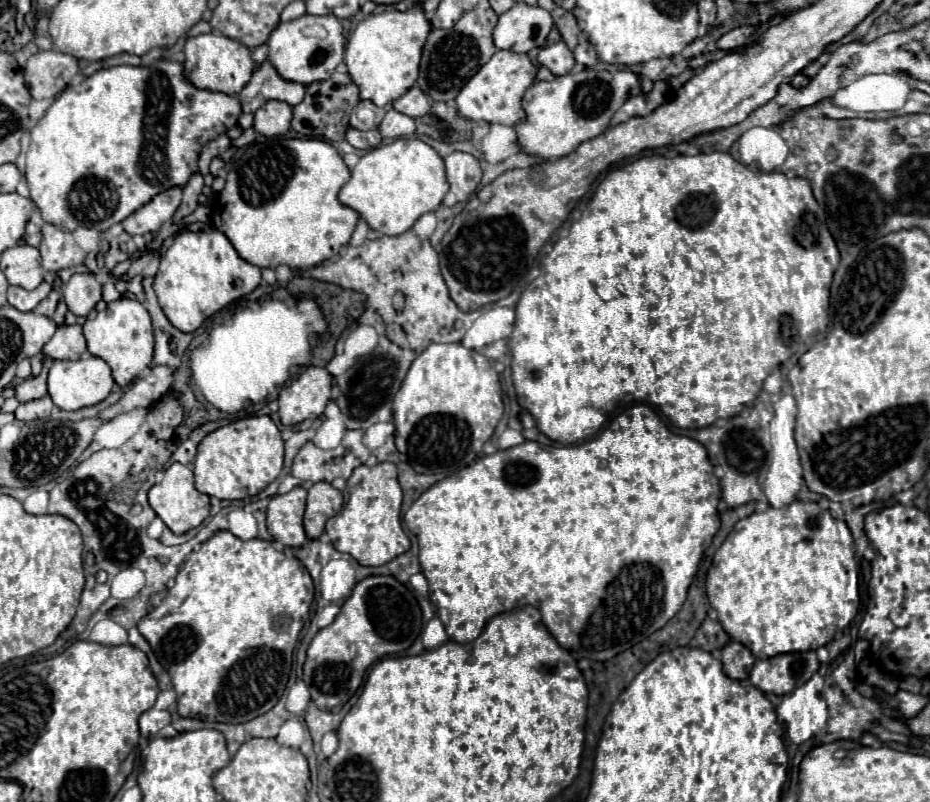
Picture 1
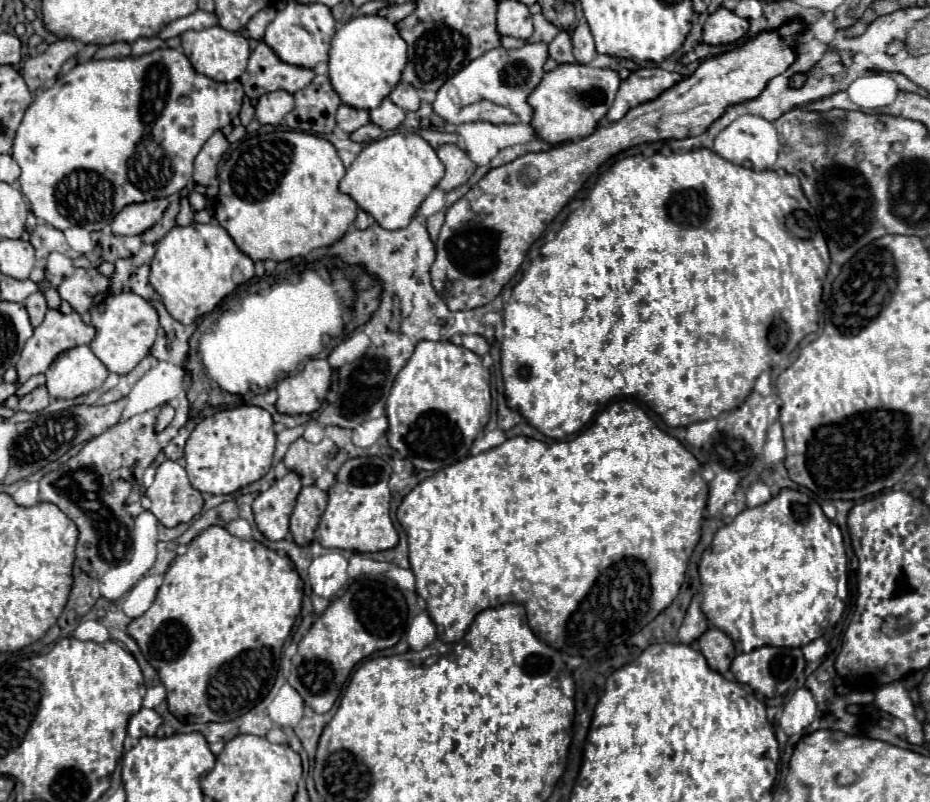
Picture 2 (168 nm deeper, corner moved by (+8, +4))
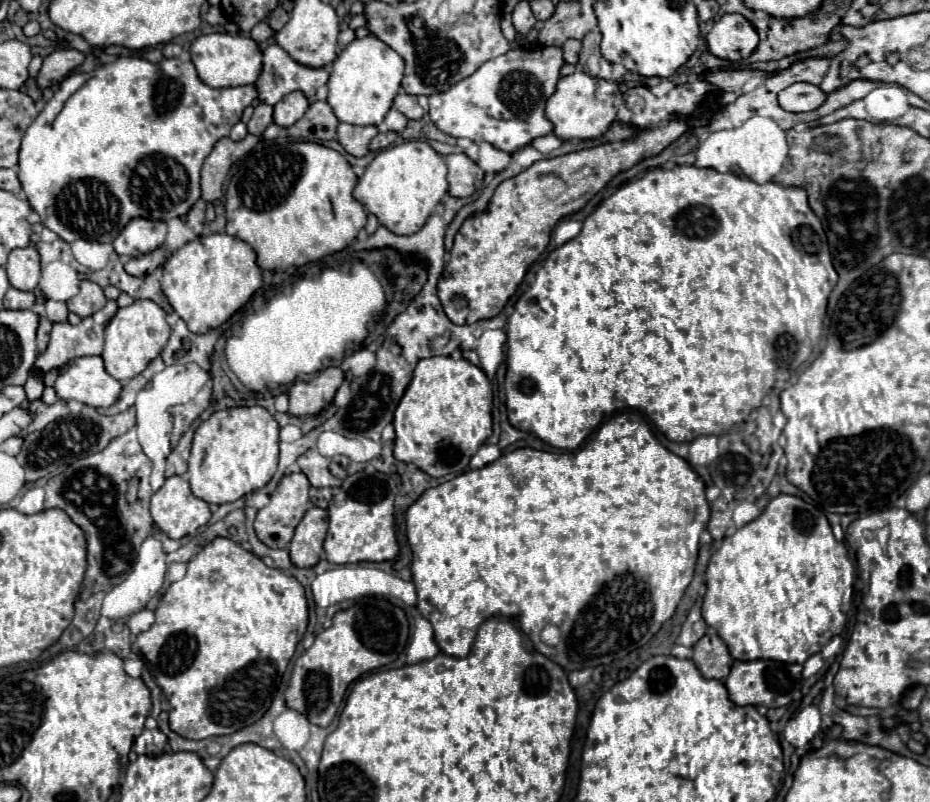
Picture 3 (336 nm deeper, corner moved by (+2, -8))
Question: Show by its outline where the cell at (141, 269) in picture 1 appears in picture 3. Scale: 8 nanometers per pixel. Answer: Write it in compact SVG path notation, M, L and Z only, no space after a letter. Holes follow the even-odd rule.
M81 281L81 291L67 301L69 311L77 313L79 317L89 317L95 311L99 311L107 303L103 289L97 283L91 281Z

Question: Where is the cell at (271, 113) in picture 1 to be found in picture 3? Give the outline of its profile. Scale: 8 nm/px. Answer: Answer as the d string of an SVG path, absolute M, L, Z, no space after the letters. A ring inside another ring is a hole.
M295 91L295 93L283 97L273 107L273 123L279 127L291 127L305 115L307 107L309 107L309 99L303 93Z

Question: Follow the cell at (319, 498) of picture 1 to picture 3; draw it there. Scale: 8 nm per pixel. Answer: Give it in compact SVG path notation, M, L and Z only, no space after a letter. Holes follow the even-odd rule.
M311 507L295 529L289 543L289 555L297 567L313 567L321 559L323 541L327 535L327 511Z

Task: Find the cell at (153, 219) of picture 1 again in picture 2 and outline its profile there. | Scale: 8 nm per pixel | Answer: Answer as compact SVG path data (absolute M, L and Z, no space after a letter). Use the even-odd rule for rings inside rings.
M169 199L131 203L117 213L117 217L111 223L111 229L115 235L141 235L161 219L167 205Z

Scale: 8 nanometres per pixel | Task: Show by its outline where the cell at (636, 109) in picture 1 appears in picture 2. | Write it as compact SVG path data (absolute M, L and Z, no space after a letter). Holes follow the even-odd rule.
M659 67L651 69L637 69L633 71L625 81L621 81L621 87L617 91L615 103L607 113L609 121L619 121L629 109L653 101L659 97L663 91L673 87L675 83L681 81L679 73L671 73Z

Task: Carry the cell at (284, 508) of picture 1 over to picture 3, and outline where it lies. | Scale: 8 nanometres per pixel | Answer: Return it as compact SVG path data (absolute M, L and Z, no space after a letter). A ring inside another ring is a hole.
M291 473L285 475L281 479L281 483L277 485L277 489L271 493L271 501L269 505L265 505L263 509L259 509L257 517L255 517L255 531L257 537L271 549L283 549L289 545L289 541L293 539L293 531L299 525L299 521L303 519L305 511L309 509L309 481L303 473Z

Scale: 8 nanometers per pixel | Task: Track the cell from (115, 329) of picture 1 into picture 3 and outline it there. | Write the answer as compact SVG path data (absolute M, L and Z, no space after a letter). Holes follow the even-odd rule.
M139 299L133 305L119 309L105 327L105 349L101 355L105 371L117 381L133 379L161 353L169 339L169 331L171 327L165 321L165 311L153 301Z

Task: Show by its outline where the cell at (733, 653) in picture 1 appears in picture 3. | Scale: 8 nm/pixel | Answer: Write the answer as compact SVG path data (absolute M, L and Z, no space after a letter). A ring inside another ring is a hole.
M705 635L695 643L693 651L693 661L703 673L703 677L719 681L727 679L733 665L733 657L729 655L729 649L721 637Z

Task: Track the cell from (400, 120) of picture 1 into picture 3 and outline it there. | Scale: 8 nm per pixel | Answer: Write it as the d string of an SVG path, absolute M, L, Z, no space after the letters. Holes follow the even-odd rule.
M391 107L391 111L385 115L383 123L379 125L379 131L385 133L385 131L395 131L395 133L403 133L407 127L407 117L401 115L395 107Z

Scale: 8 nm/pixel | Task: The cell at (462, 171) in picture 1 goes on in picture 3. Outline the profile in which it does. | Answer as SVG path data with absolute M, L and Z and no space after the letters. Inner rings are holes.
M457 153L457 155L447 155L443 157L447 167L449 167L449 195L451 197L469 197L477 191L477 183L479 177L483 181L483 171L481 167L471 161L465 153Z

